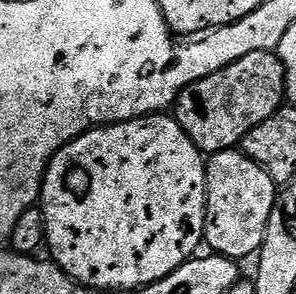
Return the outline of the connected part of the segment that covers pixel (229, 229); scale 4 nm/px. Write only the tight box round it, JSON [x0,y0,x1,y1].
[207,149,279,259]

